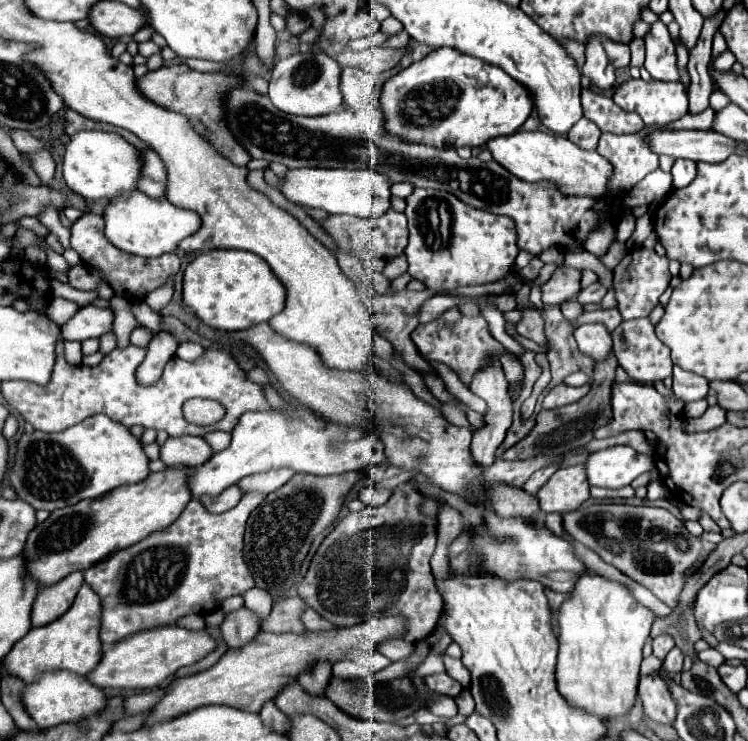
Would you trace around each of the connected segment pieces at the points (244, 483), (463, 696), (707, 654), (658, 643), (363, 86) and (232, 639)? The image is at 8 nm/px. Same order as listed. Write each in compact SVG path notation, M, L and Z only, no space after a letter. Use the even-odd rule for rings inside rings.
M281 468L281 470L271 470L265 474L253 474L243 478L241 482L237 482L237 486L245 492L257 492L257 494L269 494L277 488L281 488L295 472L289 468Z
M463 688L463 692L455 698L455 704L459 706L459 714L469 716L475 710L475 700L471 696L471 690L469 688Z
M707 648L707 650L699 652L699 660L705 662L705 664L709 664L709 666L713 666L713 668L719 668L725 662L725 658L715 648Z
M661 634L661 636L657 636L657 638L653 640L653 654L655 654L659 660L663 660L673 646L675 646L673 638L671 638L669 634Z
M343 68L341 94L343 94L345 106L351 106L351 108L371 106L371 102L375 100L375 80L365 70Z
M239 608L225 616L225 622L221 624L221 636L227 644L227 650L243 648L253 636L259 632L259 620L257 614L253 614L247 608Z

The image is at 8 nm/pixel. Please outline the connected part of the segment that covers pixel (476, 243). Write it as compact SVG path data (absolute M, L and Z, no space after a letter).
M415 188L407 196L409 246L405 250L409 274L431 290L487 284L505 278L519 254L515 222L485 210L475 210L451 192Z

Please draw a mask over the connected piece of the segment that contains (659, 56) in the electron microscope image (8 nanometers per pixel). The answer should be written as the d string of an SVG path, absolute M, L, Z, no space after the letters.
M657 20L651 24L651 30L645 34L645 68L655 80L679 80L677 74L677 56L675 46L669 36L667 26Z

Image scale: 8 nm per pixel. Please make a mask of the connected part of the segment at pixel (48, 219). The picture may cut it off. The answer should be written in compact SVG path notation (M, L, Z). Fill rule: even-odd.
M55 208L45 210L45 212L39 216L39 220L41 220L41 224L45 224L45 226L51 230L51 234L59 236L61 245L65 250L70 248L69 236L71 236L71 232L69 232L69 228L65 228L65 226L59 222L59 214L55 212Z

